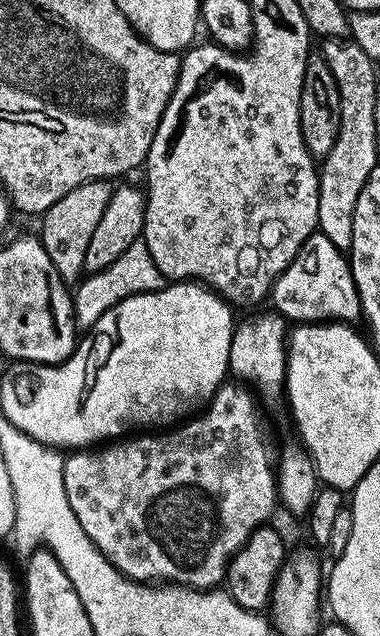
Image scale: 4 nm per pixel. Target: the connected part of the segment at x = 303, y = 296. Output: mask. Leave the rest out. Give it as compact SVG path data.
M318 230L303 243L286 270L275 277L269 300L275 303L274 311L288 322L355 322L363 311L348 257Z

